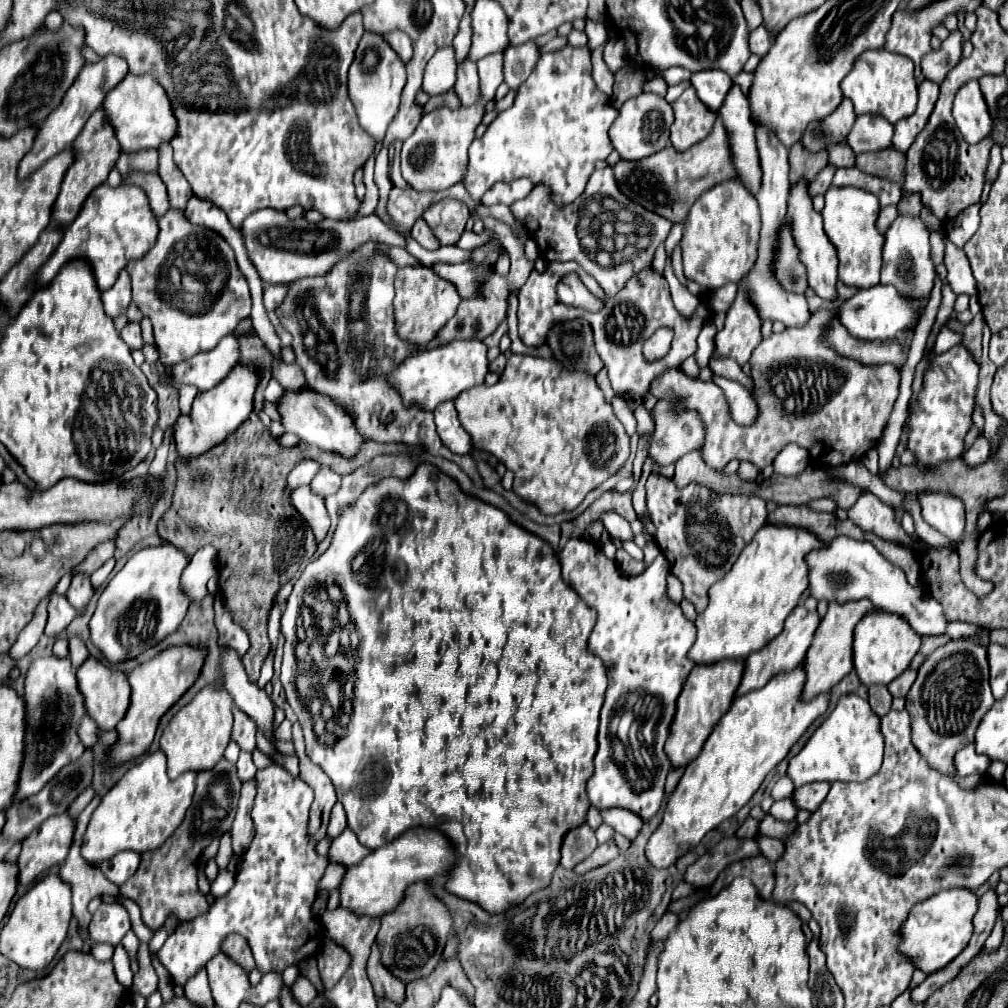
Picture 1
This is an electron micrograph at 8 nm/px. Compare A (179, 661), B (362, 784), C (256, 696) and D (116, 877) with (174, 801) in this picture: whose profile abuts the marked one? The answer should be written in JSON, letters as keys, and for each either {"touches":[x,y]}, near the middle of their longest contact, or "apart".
{"A":{"touches":[138,758]},"B":"apart","C":"apart","D":{"touches":[117,854]}}

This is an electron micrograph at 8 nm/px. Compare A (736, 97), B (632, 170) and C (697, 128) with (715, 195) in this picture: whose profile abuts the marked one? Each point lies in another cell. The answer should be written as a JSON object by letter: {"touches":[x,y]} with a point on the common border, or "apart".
{"A":{"touches":[745,186]},"B":{"touches":[705,192]},"C":"apart"}

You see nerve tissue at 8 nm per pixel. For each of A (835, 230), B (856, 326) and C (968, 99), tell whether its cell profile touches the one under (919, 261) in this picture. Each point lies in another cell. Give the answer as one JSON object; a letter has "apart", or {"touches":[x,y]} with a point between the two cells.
{"A":{"touches":[881,257]},"B":{"touches":[899,292]},"C":"apart"}

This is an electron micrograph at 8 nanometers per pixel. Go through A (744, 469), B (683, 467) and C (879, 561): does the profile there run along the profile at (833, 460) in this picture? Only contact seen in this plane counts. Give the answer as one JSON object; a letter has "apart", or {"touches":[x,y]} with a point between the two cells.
{"A":{"touches":[752,464]},"B":{"touches":[706,463]},"C":"apart"}

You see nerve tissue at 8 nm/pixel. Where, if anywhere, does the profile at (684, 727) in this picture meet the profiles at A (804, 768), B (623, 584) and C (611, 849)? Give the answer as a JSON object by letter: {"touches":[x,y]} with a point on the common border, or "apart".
{"A":"apart","B":{"touches":[673,718]},"C":"apart"}

